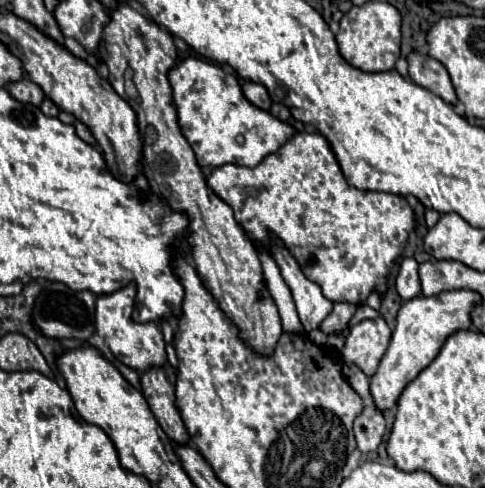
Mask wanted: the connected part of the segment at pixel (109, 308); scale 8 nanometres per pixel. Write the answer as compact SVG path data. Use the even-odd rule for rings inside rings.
M129 284L113 294L97 296L97 310L95 310L95 330L105 340L113 356L129 366L135 372L145 372L151 368L161 368L167 364L167 352L165 352L165 340L159 332L159 326L155 322L137 324L131 320L135 304L135 286ZM153 364L153 366L151 366Z

